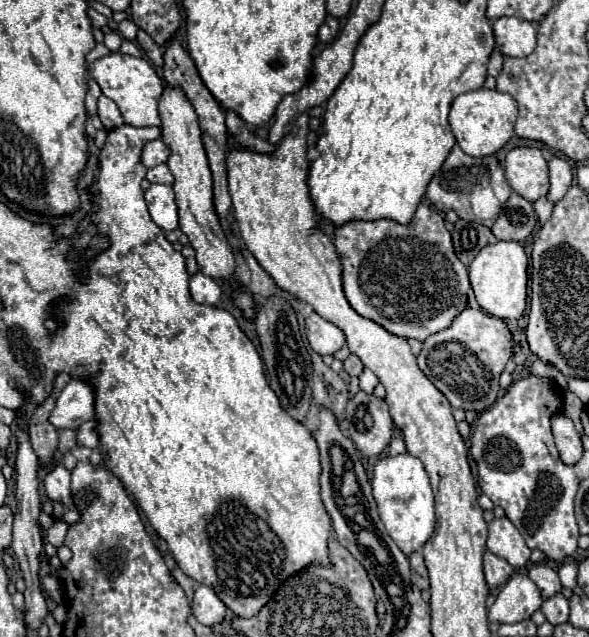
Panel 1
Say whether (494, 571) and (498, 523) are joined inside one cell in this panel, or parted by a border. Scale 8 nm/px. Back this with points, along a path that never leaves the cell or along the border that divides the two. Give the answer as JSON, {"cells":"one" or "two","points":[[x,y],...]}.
{"cells":"two","points":[[486,551],[496,554],[497,556],[499,556],[499,558],[503,558],[503,560],[509,562],[509,564],[516,571]]}

